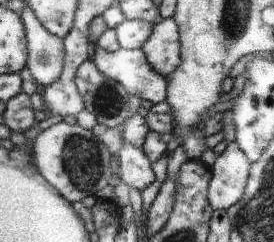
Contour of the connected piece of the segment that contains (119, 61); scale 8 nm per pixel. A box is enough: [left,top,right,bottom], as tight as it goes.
[93,47,170,104]

